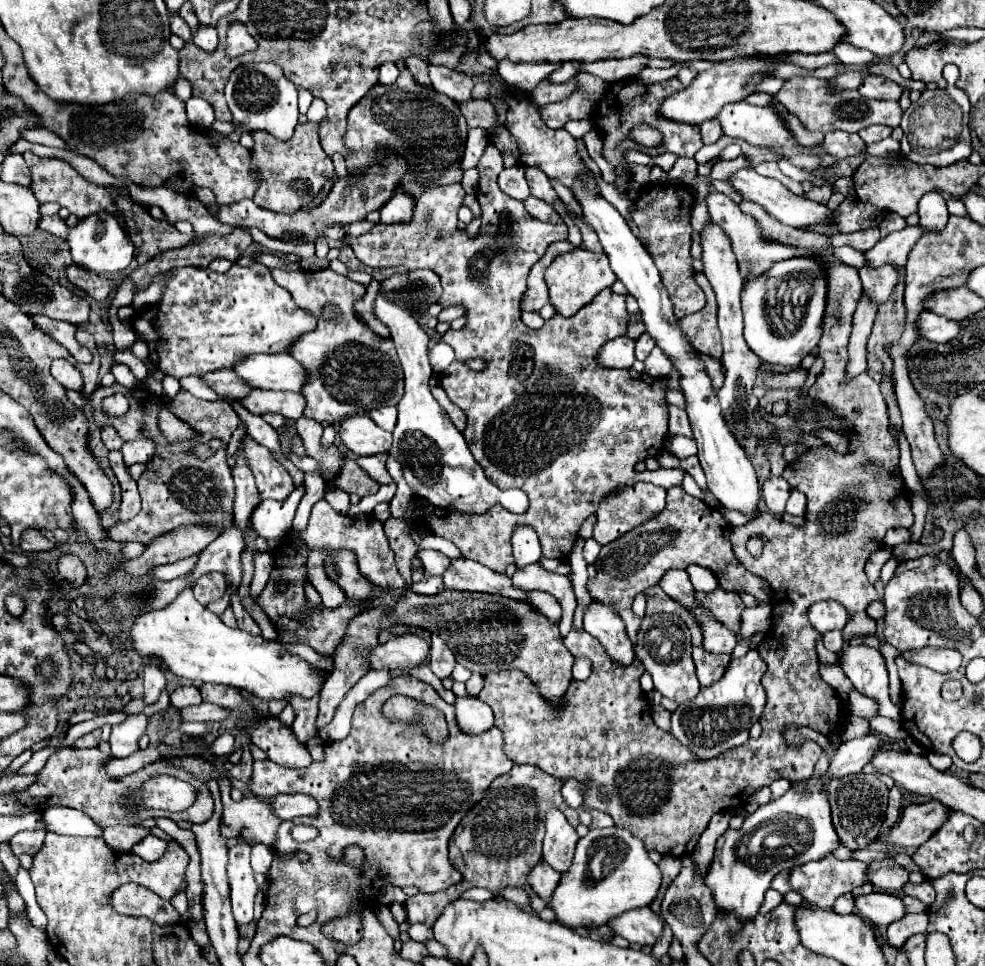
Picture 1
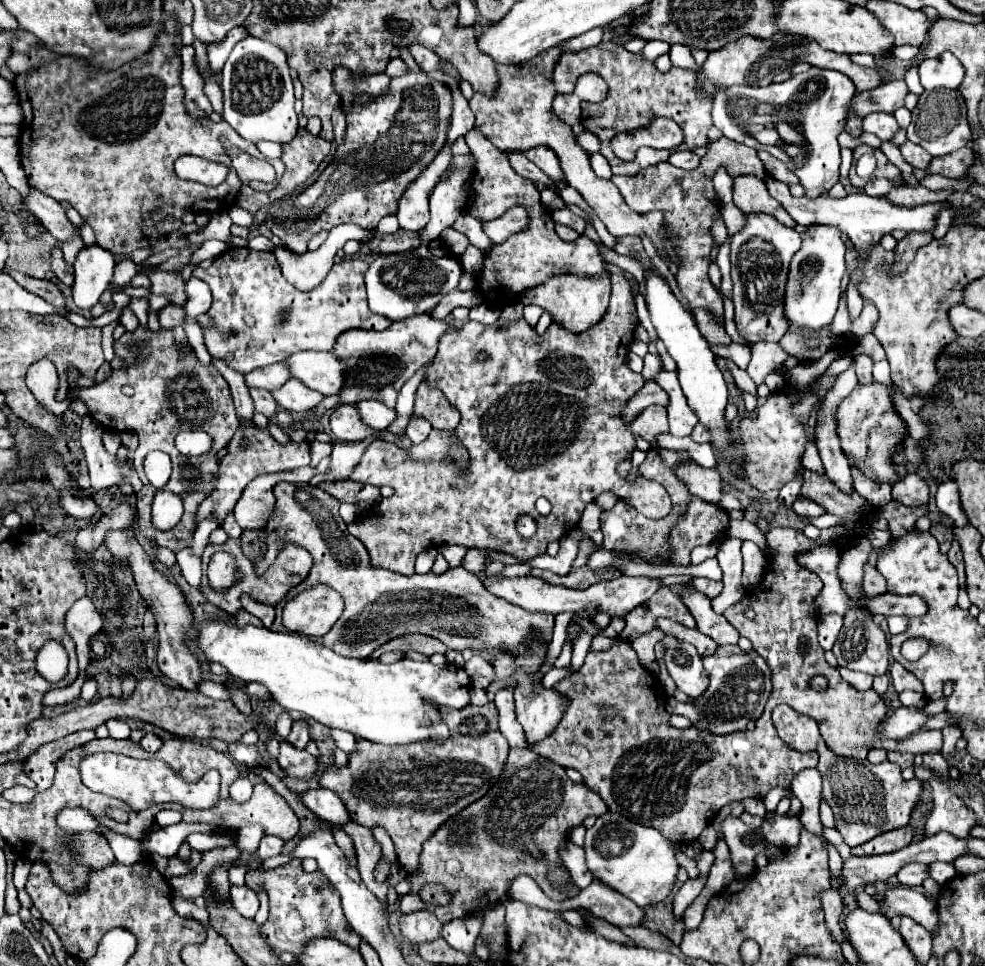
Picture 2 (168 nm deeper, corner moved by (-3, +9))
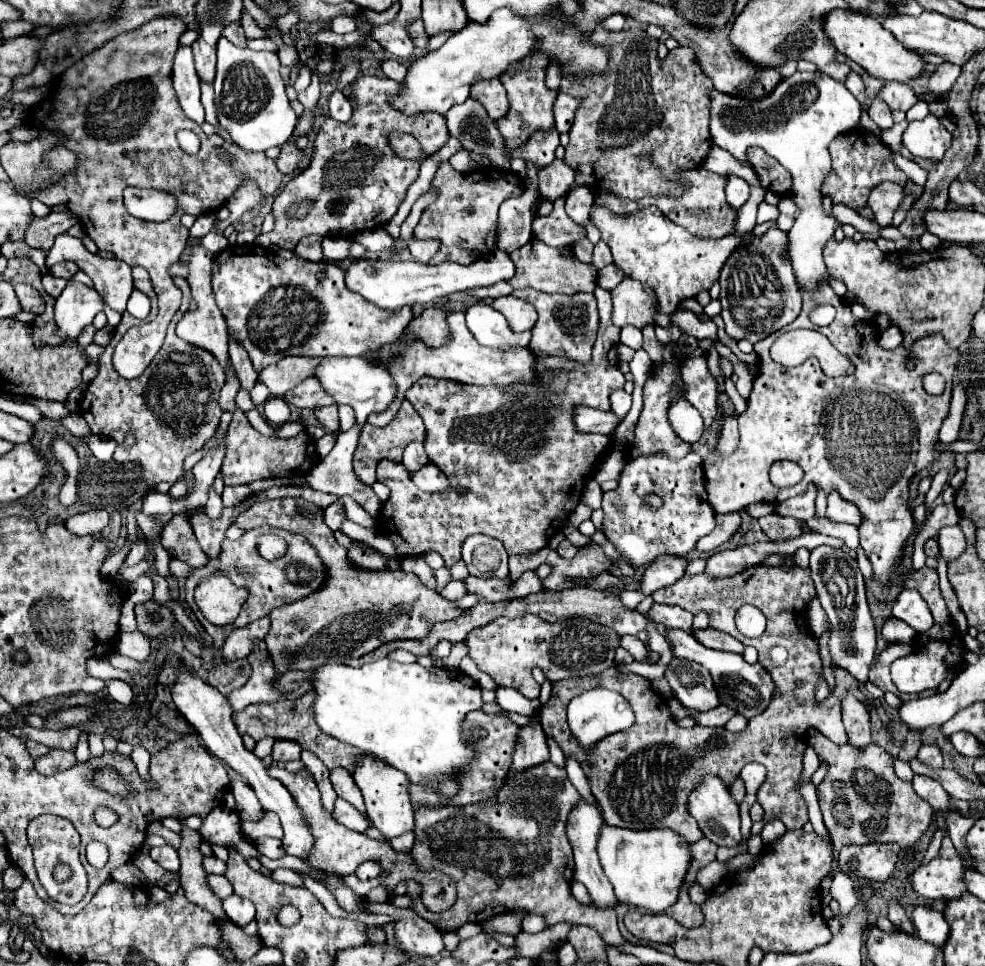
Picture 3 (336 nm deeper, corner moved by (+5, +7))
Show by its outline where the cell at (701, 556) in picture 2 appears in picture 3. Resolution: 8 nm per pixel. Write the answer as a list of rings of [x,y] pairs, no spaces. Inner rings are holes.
[[[728,513],[728,515],[716,515],[716,529],[702,537],[696,545],[696,551],[700,553],[708,553],[712,549],[716,549],[718,545],[730,541],[738,531],[740,531],[740,513]]]

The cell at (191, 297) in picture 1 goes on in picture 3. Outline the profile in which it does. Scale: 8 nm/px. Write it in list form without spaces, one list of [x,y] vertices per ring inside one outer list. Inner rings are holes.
[[[254,243],[234,245],[216,255],[212,289],[230,333],[244,345],[258,373],[288,355],[366,355],[368,351],[394,343],[414,317],[412,305],[394,311],[378,309],[378,305],[348,291],[344,269],[338,265],[302,257],[282,259]],[[296,335],[300,335],[298,345]]]

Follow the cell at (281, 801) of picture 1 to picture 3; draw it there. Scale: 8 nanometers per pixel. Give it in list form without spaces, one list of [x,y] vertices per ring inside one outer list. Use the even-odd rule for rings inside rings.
[[[340,797],[336,799],[336,805],[334,805],[334,819],[352,831],[364,833],[370,827],[370,821],[354,805],[350,805],[348,801],[344,801]]]

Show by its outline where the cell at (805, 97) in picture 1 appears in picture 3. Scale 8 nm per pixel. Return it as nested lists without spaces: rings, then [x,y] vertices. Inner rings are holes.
[[[886,83],[880,89],[880,97],[890,105],[892,111],[908,111],[912,105],[920,101],[914,89],[904,83]]]

